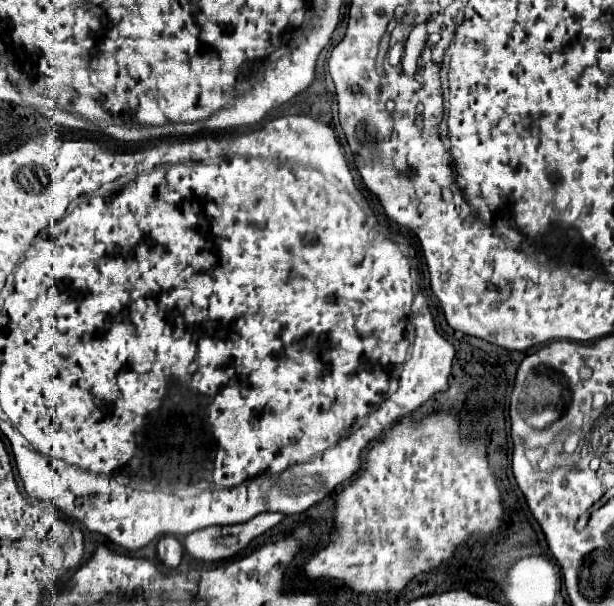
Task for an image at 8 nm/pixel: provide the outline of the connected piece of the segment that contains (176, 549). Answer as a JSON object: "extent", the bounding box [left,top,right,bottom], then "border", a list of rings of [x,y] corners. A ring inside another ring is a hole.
{"extent":[157,536,183,568],"border":[[[161,536],[157,542],[157,556],[165,566],[177,568],[183,556],[183,546],[175,536]]]}

